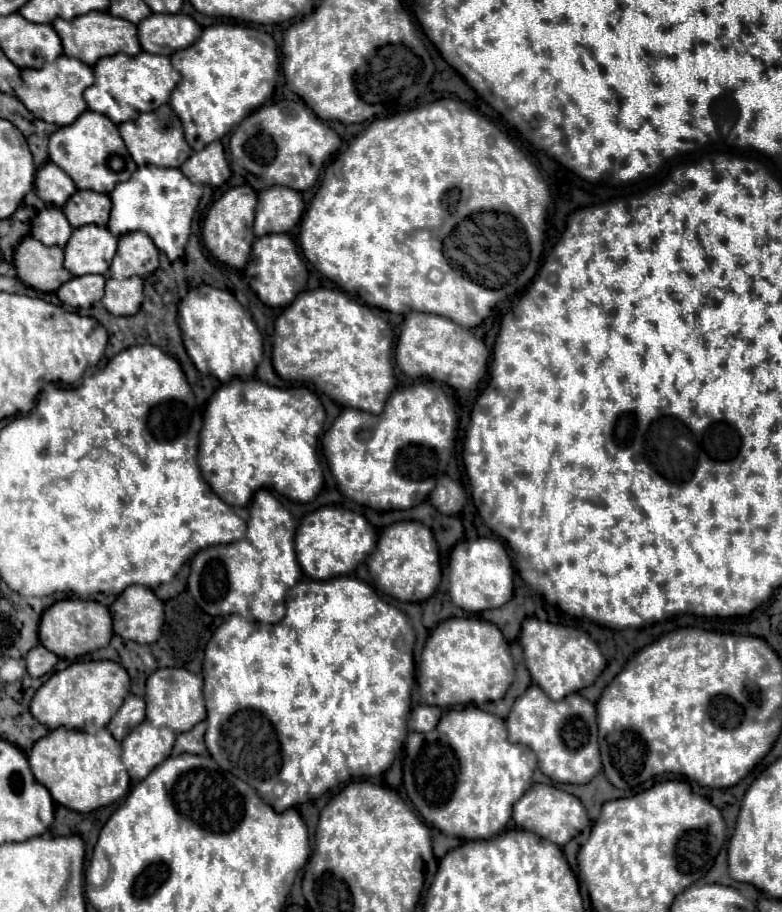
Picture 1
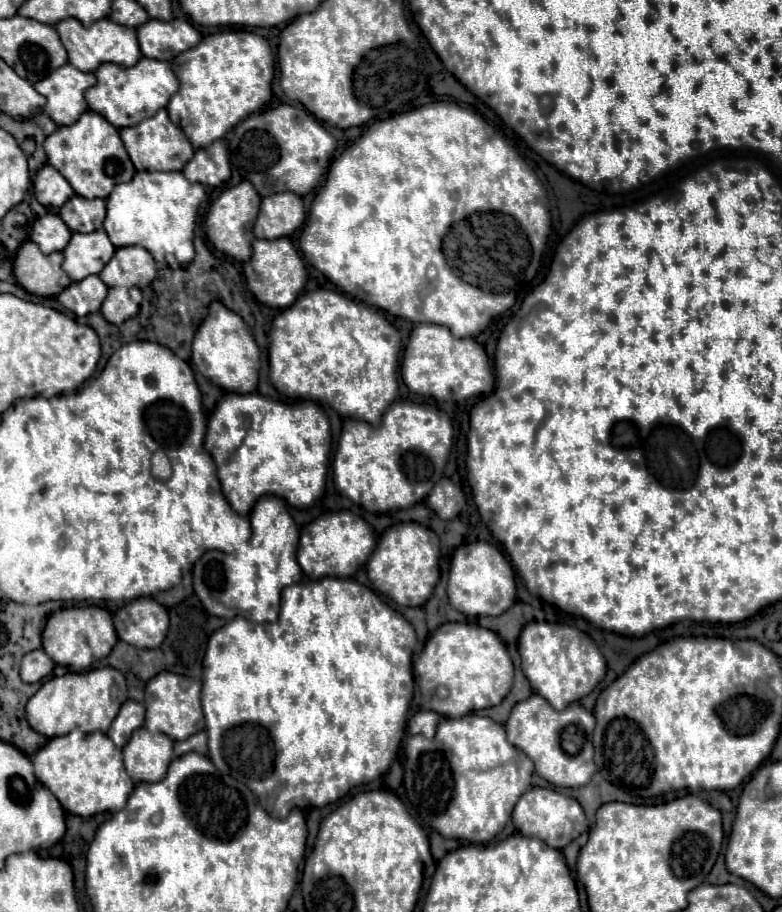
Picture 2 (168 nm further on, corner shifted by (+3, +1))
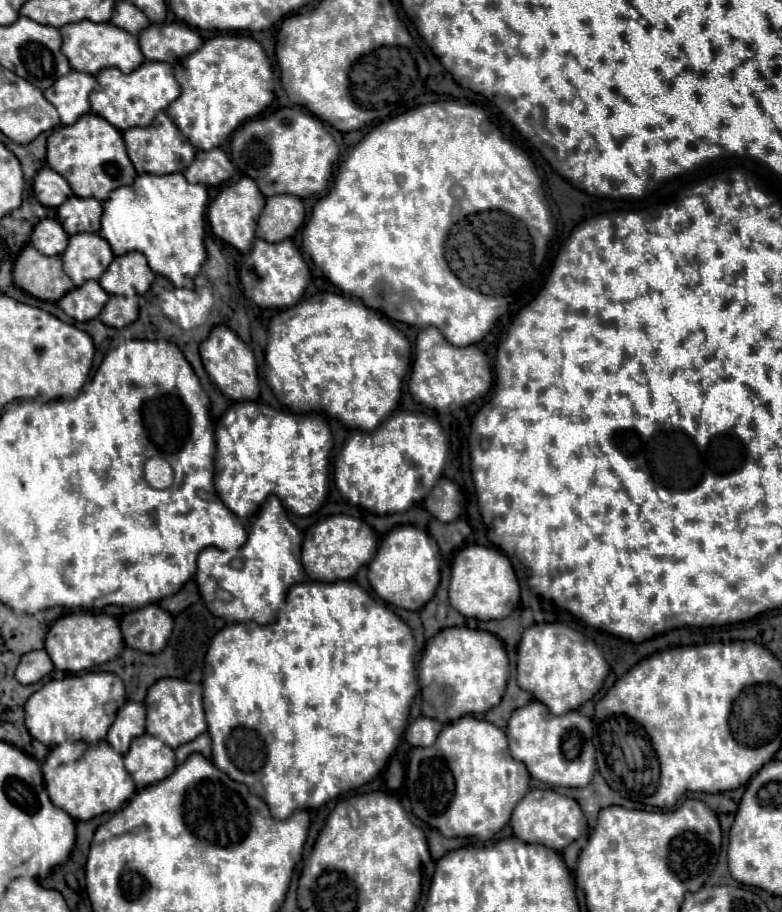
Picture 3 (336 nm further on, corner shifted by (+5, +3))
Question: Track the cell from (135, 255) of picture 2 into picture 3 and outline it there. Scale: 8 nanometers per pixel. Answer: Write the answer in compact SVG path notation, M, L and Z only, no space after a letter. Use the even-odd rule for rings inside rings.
M126 253L110 263L100 279L100 285L108 295L144 295L154 277L156 275L150 271L142 253Z

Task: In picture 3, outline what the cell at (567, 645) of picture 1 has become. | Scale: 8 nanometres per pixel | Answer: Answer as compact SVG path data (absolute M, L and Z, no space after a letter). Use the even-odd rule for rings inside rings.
M540 623L524 631L518 645L518 685L542 701L552 715L564 715L590 701L608 675L604 653L592 639L564 623Z

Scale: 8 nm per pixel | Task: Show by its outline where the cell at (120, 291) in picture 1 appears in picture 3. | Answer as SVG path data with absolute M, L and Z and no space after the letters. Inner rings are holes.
M110 295L108 305L102 309L102 323L122 329L138 319L139 300L143 295Z

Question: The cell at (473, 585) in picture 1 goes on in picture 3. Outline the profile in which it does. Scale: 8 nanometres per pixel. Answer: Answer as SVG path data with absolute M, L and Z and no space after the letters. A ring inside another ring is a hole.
M466 545L452 565L450 579L450 605L460 611L464 617L474 617L480 621L504 619L520 605L520 585L512 563L502 551L482 545Z

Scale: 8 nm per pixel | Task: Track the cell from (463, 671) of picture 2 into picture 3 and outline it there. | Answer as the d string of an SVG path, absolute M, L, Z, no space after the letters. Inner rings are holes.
M470 627L442 629L428 641L418 665L422 713L440 723L452 723L470 713L486 713L500 703L506 691L508 667L508 655L496 635Z

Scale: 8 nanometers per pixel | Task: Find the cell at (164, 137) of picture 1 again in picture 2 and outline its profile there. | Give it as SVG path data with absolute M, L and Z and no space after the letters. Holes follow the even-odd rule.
M160 109L154 117L134 127L122 127L120 137L138 171L182 171L182 167L192 159L194 153L188 137L178 125L170 121L166 109Z

